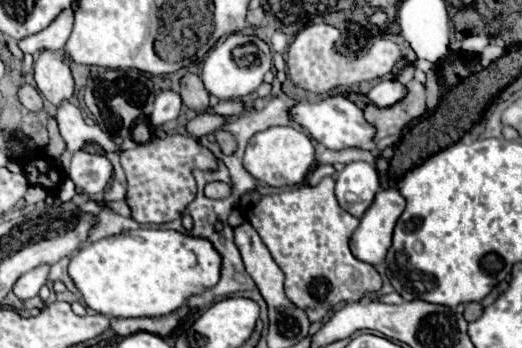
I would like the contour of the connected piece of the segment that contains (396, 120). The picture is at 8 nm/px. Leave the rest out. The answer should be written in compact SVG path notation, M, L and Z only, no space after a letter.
M411 80L405 84L407 96L389 108L379 108L369 104L365 108L365 120L375 128L375 140L383 140L385 136L399 134L403 126L407 126L413 118L425 114L425 88L421 82Z

